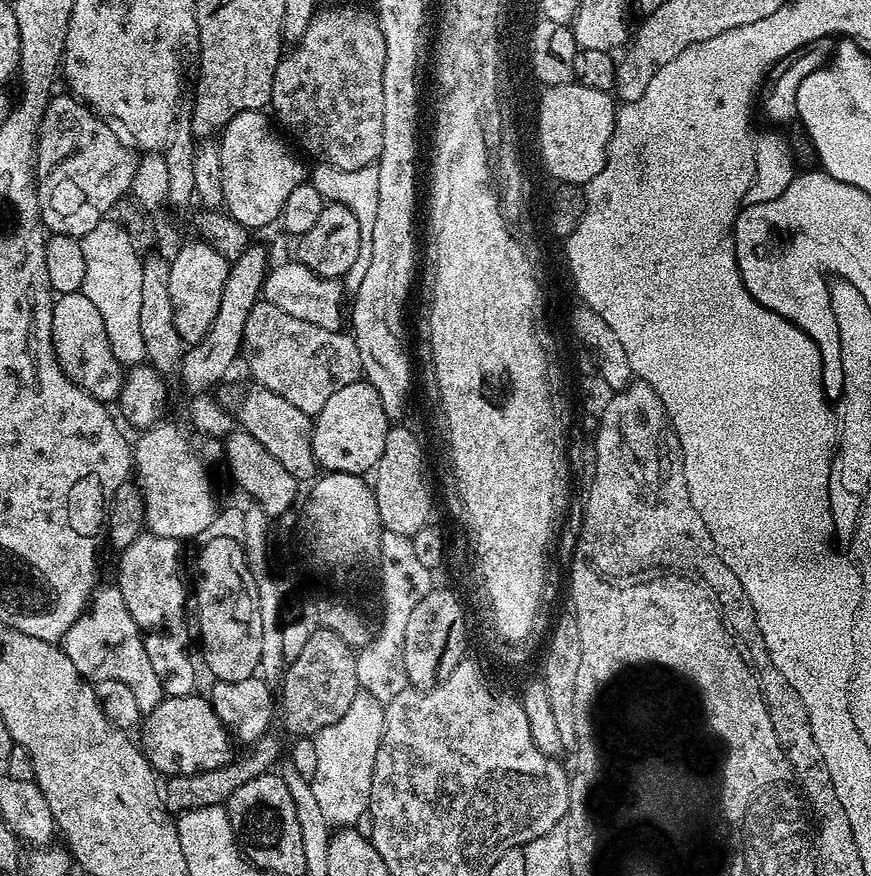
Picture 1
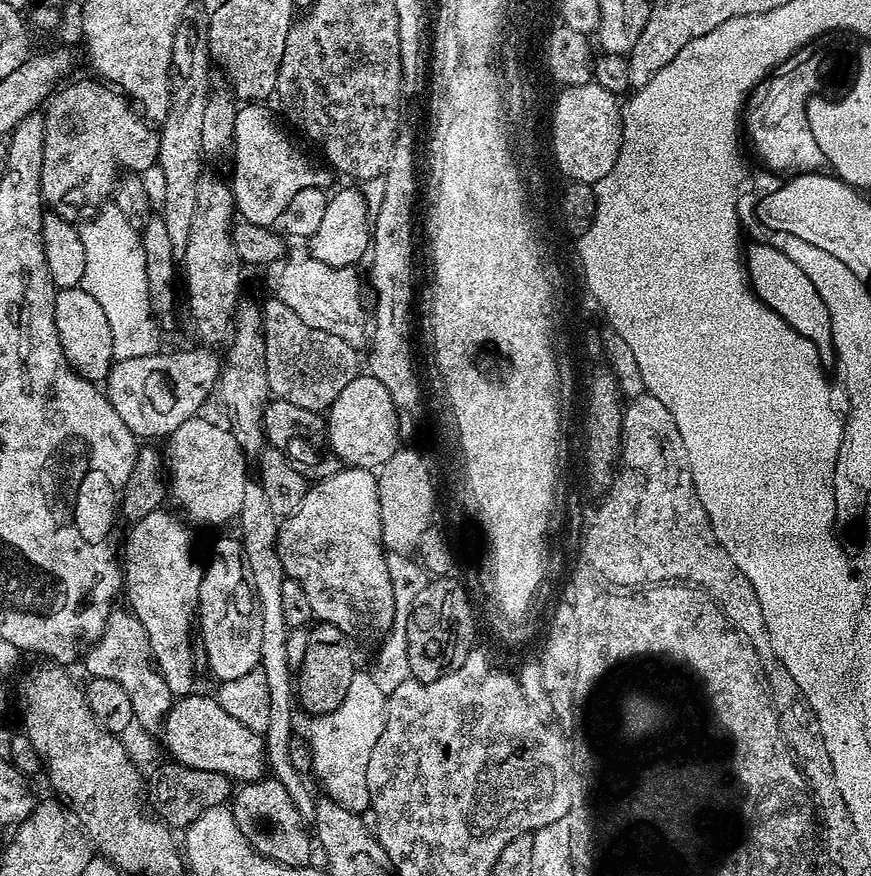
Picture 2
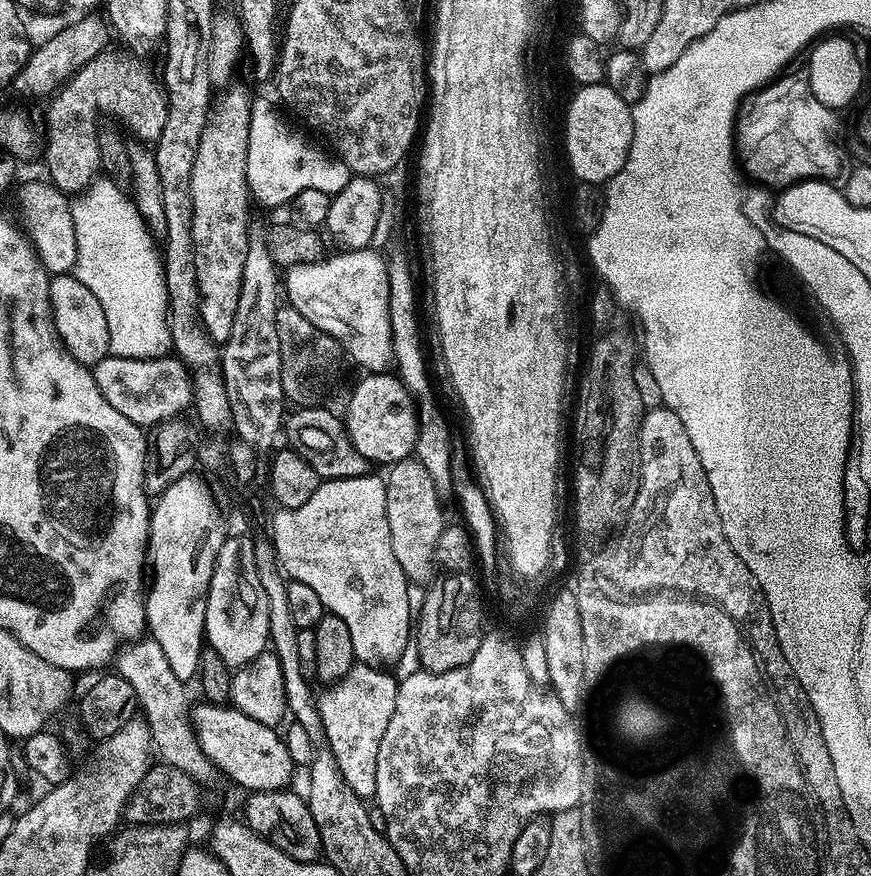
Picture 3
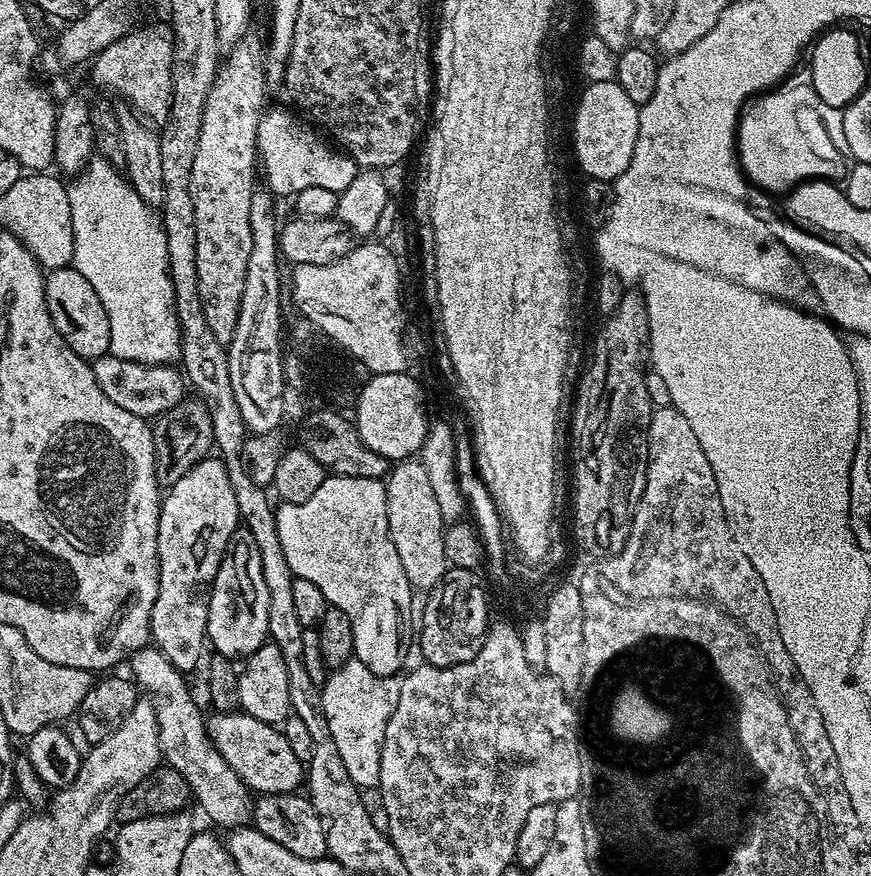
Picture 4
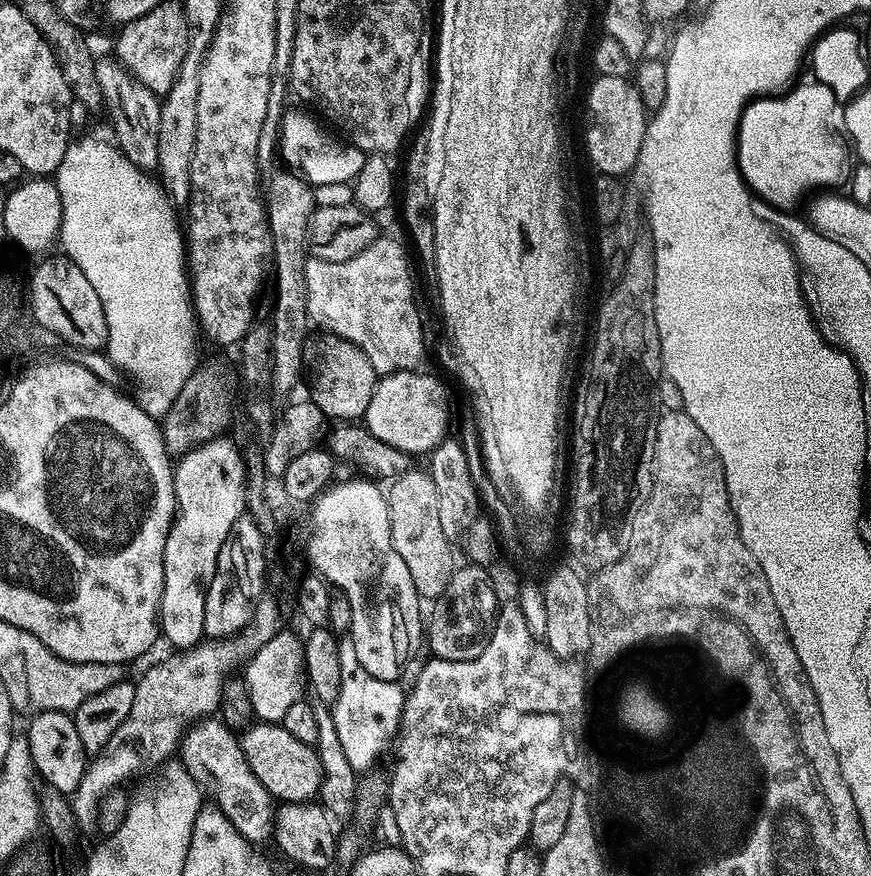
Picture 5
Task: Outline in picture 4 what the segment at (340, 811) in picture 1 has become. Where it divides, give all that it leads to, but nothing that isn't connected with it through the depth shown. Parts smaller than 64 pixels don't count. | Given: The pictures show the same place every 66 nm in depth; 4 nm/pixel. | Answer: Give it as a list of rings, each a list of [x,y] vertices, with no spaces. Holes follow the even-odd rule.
[[[347,660],[325,679],[320,688],[322,711],[334,744],[342,756],[346,771],[361,790],[379,789],[382,742],[386,738],[386,726],[398,706],[400,680],[396,676],[374,674],[361,660]]]

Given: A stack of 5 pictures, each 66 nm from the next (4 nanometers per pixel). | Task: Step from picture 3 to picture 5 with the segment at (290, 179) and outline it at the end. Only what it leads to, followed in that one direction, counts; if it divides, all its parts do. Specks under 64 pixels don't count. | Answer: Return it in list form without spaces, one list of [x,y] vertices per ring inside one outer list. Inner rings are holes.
[[[289,107],[280,117],[278,120],[279,159],[283,163],[285,160],[289,164],[287,167],[293,173],[299,174],[312,186],[322,183],[349,183],[355,181],[356,175],[360,173],[364,165],[365,152],[361,148],[355,148],[353,144],[337,138],[335,135],[332,135],[333,137],[327,136],[320,129],[321,121],[315,115],[312,116],[307,116],[306,113]]]

